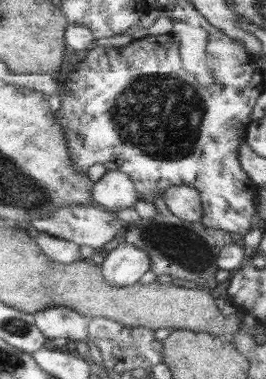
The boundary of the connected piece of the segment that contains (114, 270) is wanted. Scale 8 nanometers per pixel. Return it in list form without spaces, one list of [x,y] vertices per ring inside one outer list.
[[[118,244],[102,263],[104,277],[109,284],[122,287],[131,286],[142,279],[144,273],[152,269],[150,254],[134,244]]]

